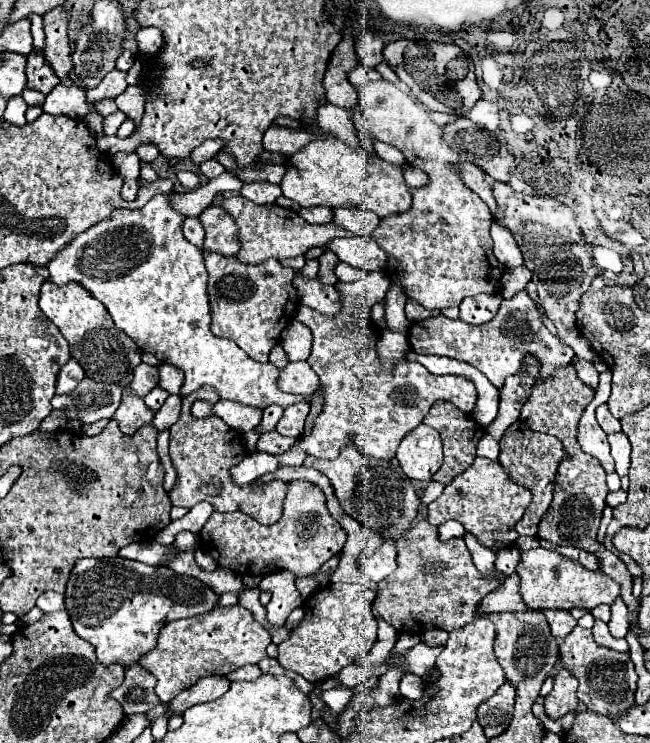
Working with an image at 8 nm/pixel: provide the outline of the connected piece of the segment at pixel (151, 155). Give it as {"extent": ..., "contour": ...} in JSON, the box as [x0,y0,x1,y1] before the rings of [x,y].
{"extent":[135,143,159,161],"contour":[[[143,143],[135,149],[135,153],[139,155],[141,161],[153,161],[159,155],[159,149],[157,149],[155,143]]]}

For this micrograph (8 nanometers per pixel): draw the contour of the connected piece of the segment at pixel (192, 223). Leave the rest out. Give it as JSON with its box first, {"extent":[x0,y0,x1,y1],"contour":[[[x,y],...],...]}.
{"extent":[183,217,205,249],"contour":[[[187,217],[185,223],[183,223],[183,233],[185,237],[197,245],[199,249],[203,249],[203,241],[205,241],[205,229],[201,225],[201,221],[197,217]]]}

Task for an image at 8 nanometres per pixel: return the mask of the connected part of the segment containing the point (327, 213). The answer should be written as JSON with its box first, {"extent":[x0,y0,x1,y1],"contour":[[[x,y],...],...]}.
{"extent":[299,207,333,223],"contour":[[[329,207],[301,209],[299,215],[309,223],[329,223],[329,221],[333,221],[333,209],[329,209]]]}

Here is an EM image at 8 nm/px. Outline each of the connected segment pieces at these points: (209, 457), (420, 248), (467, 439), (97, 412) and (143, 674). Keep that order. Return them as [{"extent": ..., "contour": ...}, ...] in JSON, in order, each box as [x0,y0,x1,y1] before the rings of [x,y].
[{"extent":[169,387,287,525],"contour":[[[199,387],[197,391],[189,393],[183,399],[183,409],[179,421],[171,427],[171,445],[169,455],[173,461],[173,467],[177,471],[177,485],[169,493],[169,499],[177,507],[191,509],[193,505],[207,501],[215,507],[215,511],[227,513],[227,511],[241,511],[251,515],[263,525],[273,525],[281,519],[281,509],[287,493],[285,481],[269,481],[259,485],[245,485],[239,487],[231,479],[231,467],[241,463],[247,457],[247,447],[239,431],[233,431],[229,425],[225,425],[219,417],[207,417],[207,419],[195,419],[191,415],[191,405],[197,399],[205,399],[209,403],[219,401],[219,393],[213,387]]]},{"extent":[357,79,505,311],"contour":[[[385,79],[365,83],[357,87],[357,93],[359,93],[359,111],[365,115],[371,133],[379,141],[397,147],[405,155],[409,165],[415,165],[429,175],[429,183],[413,191],[411,209],[405,213],[393,213],[389,217],[383,217],[377,229],[373,231],[373,239],[377,241],[377,245],[389,253],[389,265],[385,269],[389,279],[399,281],[405,289],[405,295],[421,303],[425,309],[439,309],[439,311],[445,307],[457,307],[465,297],[473,297],[479,293],[487,293],[487,295],[499,293],[501,291],[499,281],[501,275],[505,273],[505,267],[493,255],[493,241],[489,235],[493,215],[487,203],[477,193],[473,193],[459,177],[459,169],[455,165],[459,165],[461,159],[459,153],[443,141],[443,129],[431,121],[429,111],[423,109],[413,99],[413,95],[401,91],[399,87],[395,87]]]},{"extent":[423,401,485,485],"contour":[[[435,401],[433,407],[429,409],[429,413],[425,415],[423,423],[437,429],[441,433],[441,439],[443,439],[445,459],[443,459],[441,469],[433,475],[433,481],[439,481],[441,485],[449,485],[457,475],[461,475],[475,461],[475,449],[477,449],[479,439],[485,435],[485,429],[479,427],[469,413],[463,413],[461,409],[457,409],[449,401]]]},{"extent":[53,379,121,425],"contour":[[[83,379],[71,393],[55,395],[53,409],[65,413],[67,421],[79,419],[83,425],[91,425],[99,419],[111,419],[121,401],[119,385],[105,385],[93,379]]]},{"extent":[111,665,161,715],"contour":[[[133,665],[125,673],[125,683],[117,687],[111,697],[123,705],[125,715],[147,713],[161,703],[155,695],[155,683],[157,679],[147,669],[143,669],[141,665]]]}]

